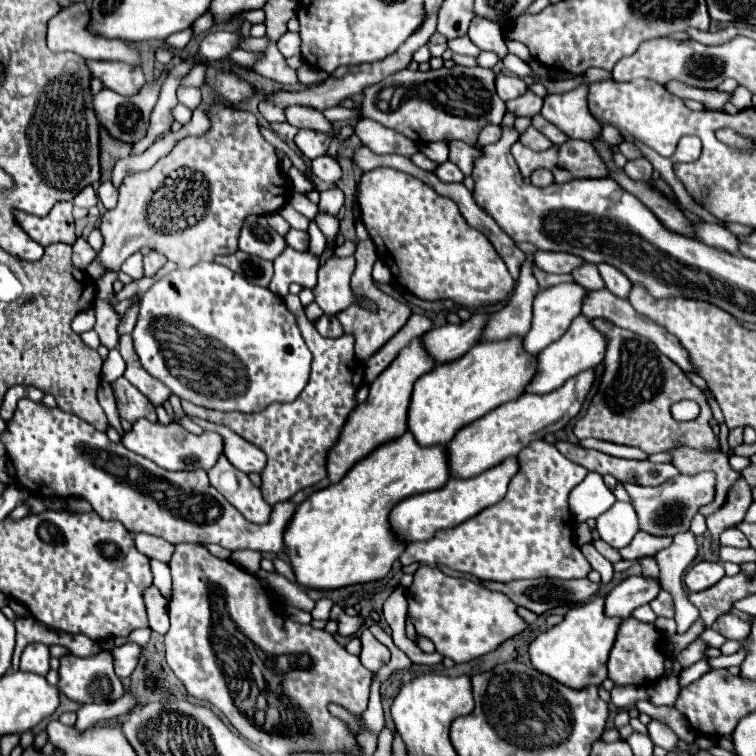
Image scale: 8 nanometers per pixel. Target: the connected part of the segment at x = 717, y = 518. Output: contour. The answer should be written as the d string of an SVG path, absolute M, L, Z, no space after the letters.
M741 478L739 482L735 482L735 488L731 488L731 496L727 496L727 504L715 516L707 518L707 528L711 532L711 550L713 552L719 552L719 548L721 548L721 544L719 544L721 532L743 522L745 512L751 502L753 502L751 490L749 490L747 482Z

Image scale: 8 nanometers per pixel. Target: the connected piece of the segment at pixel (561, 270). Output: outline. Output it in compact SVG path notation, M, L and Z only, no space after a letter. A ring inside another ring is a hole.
M535 252L535 266L543 272L549 274L571 274L573 268L577 268L583 260L573 254L563 254L563 252Z

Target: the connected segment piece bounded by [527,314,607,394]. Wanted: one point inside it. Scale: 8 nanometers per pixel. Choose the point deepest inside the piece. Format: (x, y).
(582, 346)

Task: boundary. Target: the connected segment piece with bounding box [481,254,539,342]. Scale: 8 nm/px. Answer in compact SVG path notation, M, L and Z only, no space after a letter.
M527 254L521 266L521 274L519 274L517 288L511 302L499 312L493 312L489 316L489 324L483 332L481 342L505 340L511 336L525 336L531 326L531 304L533 304L535 292L539 292L539 284L533 276L531 254Z

